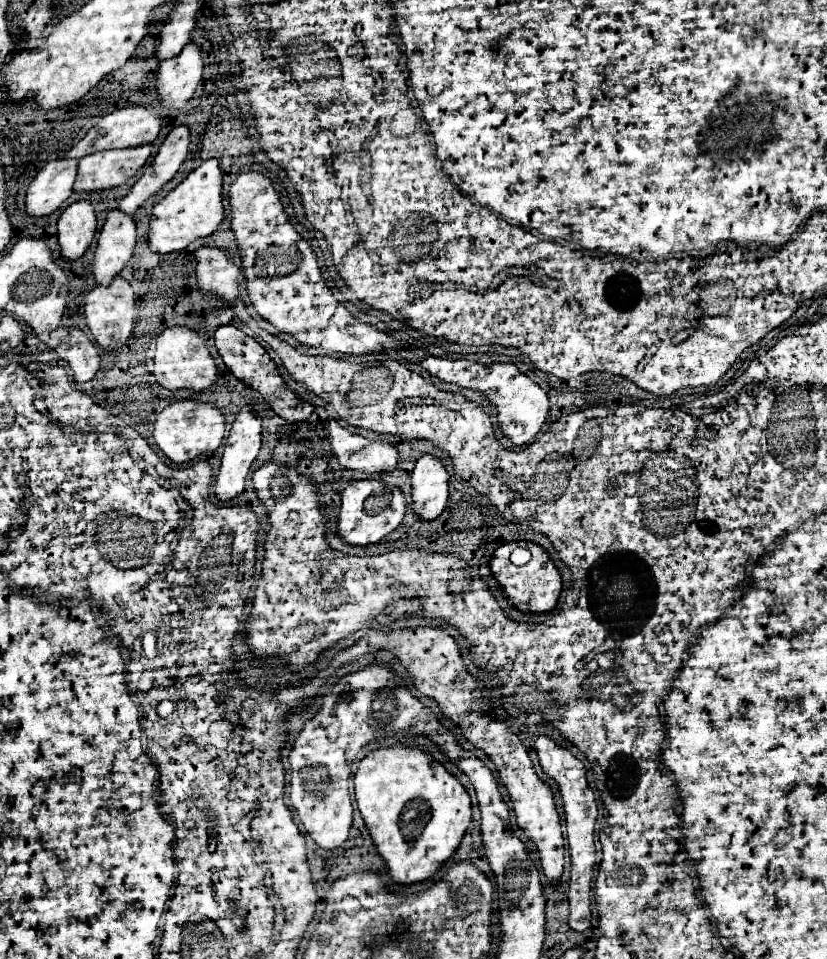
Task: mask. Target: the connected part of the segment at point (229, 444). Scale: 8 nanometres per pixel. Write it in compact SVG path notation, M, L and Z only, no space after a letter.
M244 406L238 412L237 418L232 424L232 430L226 438L224 444L224 454L222 454L222 464L220 464L220 472L216 476L216 496L222 502L228 502L232 498L236 498L240 492L244 492L246 486L246 476L250 472L252 462L258 456L258 450L262 446L262 418L258 418L248 406Z

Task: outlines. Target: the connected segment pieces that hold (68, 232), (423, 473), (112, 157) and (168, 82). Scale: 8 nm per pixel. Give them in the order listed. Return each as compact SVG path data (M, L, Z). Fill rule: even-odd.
M88 200L72 202L58 218L56 236L60 242L60 254L64 258L80 258L94 240L96 234L96 214Z
M424 454L412 472L412 508L422 520L434 520L446 508L450 474L438 456Z
M142 144L138 148L92 152L84 156L78 164L78 176L74 182L76 192L104 190L124 184L132 178L150 158L152 144Z
M194 42L186 44L178 56L162 60L156 76L160 100L174 110L184 108L184 104L194 96L194 90L200 84L202 70L202 50Z

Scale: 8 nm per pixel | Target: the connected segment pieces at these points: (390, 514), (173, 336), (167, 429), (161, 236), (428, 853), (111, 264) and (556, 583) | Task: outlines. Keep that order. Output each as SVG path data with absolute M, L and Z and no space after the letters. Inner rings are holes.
M368 478L368 480L352 480L342 492L342 506L338 516L338 534L354 546L366 546L382 540L390 534L404 518L408 502L400 488L384 486L384 480Z
M172 326L172 328L166 328L156 340L154 374L158 384L168 390L188 388L188 390L200 392L204 388L210 388L216 382L218 368L214 364L214 358L208 346L204 344L204 340L198 336L196 330L190 330L186 326Z
M174 400L170 402L154 422L154 440L156 446L176 464L188 462L204 452L214 452L224 438L226 420L224 414L212 402L198 400Z
M216 158L204 160L196 170L192 170L174 190L162 198L152 210L150 222L150 248L158 254L180 252L190 242L210 236L218 224L224 220L224 198L222 198L222 168Z
M394 744L364 756L354 776L354 792L378 854L386 860L386 868L398 884L434 876L454 854L472 820L470 796L460 780L420 746Z
M118 208L108 212L104 228L98 238L94 256L94 276L98 284L110 284L110 280L128 264L136 246L136 222L130 214L122 214Z
M524 540L504 544L494 552L494 556L490 560L490 568L492 568L492 574L496 576L496 580L500 582L500 586L506 590L510 604L514 604L518 610L522 610L522 612L550 612L558 604L558 598L562 592L562 576L560 576L560 570L556 568L556 564L550 560L550 554L542 546L538 546L534 542L524 542ZM516 546L524 546L532 552L532 558L528 564L516 566L510 562L510 554Z

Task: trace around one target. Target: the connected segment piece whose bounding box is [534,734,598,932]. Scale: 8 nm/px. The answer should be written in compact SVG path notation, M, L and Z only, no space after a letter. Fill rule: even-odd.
M540 734L534 742L534 748L540 758L542 770L556 780L562 806L564 806L564 820L566 820L566 832L568 832L568 846L570 846L570 882L568 882L568 904L570 904L570 918L568 924L584 932L590 928L590 890L592 890L592 878L594 878L594 866L596 866L596 848L594 848L594 824L596 824L596 800L594 792L590 790L586 782L586 770L584 764L564 746L554 742L550 736Z

